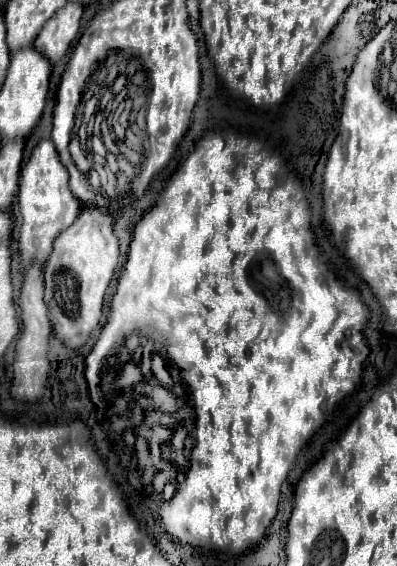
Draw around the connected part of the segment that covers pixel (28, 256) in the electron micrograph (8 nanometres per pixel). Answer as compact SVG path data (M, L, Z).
M50 139L40 141L32 151L28 163L22 167L20 187L16 197L22 213L22 231L18 239L22 267L26 267L32 261L44 263L46 257L50 255L52 241L72 225L74 217L80 211L80 201L68 187L68 171L62 165L58 151L54 149L54 143Z

